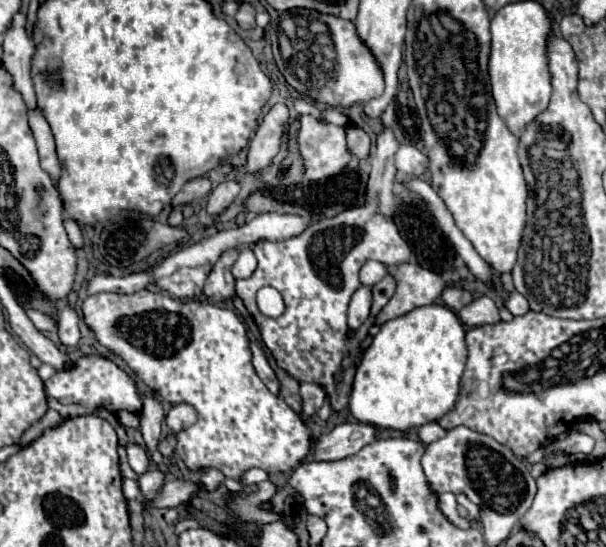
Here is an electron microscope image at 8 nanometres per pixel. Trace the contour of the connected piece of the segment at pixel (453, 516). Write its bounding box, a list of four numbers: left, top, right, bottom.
[438,492,470,528]

